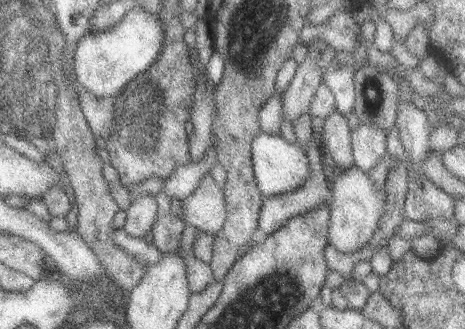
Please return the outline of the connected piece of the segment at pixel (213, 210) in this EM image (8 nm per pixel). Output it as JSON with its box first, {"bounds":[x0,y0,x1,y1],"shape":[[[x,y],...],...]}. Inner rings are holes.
{"bounds":[177,173,225,236],"shape":[[[209,173],[198,182],[194,192],[180,203],[181,217],[177,216],[177,220],[183,224],[188,223],[198,232],[213,236],[221,229],[225,217],[225,200]]]}

